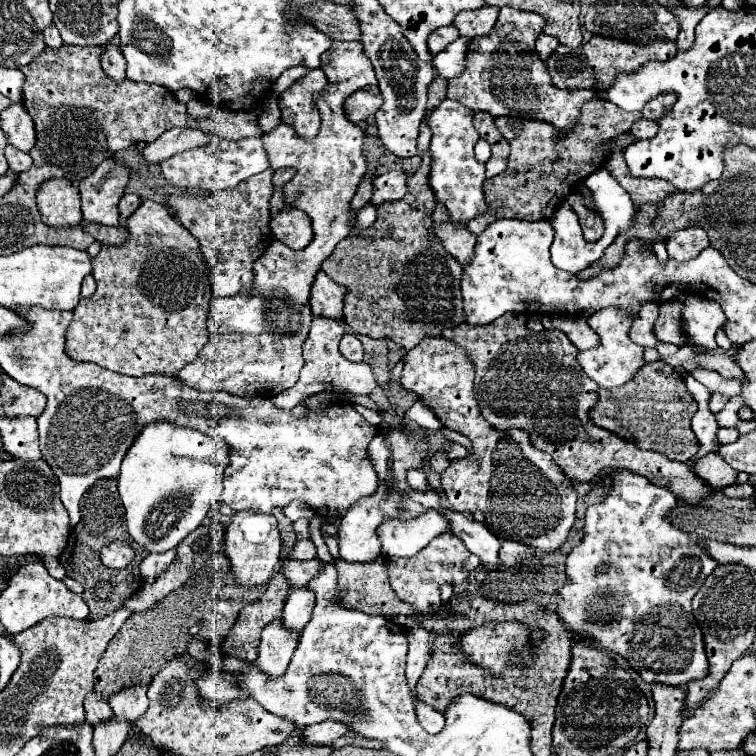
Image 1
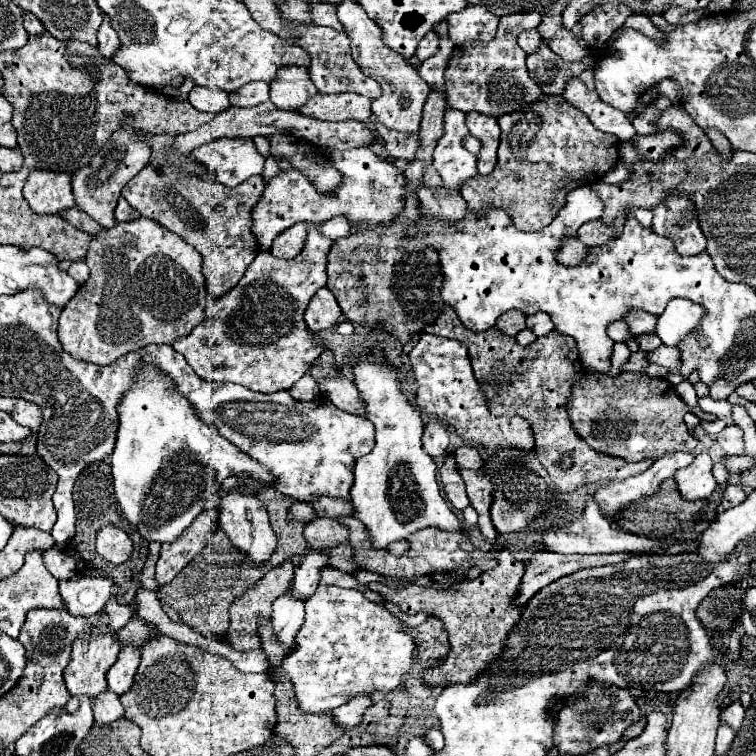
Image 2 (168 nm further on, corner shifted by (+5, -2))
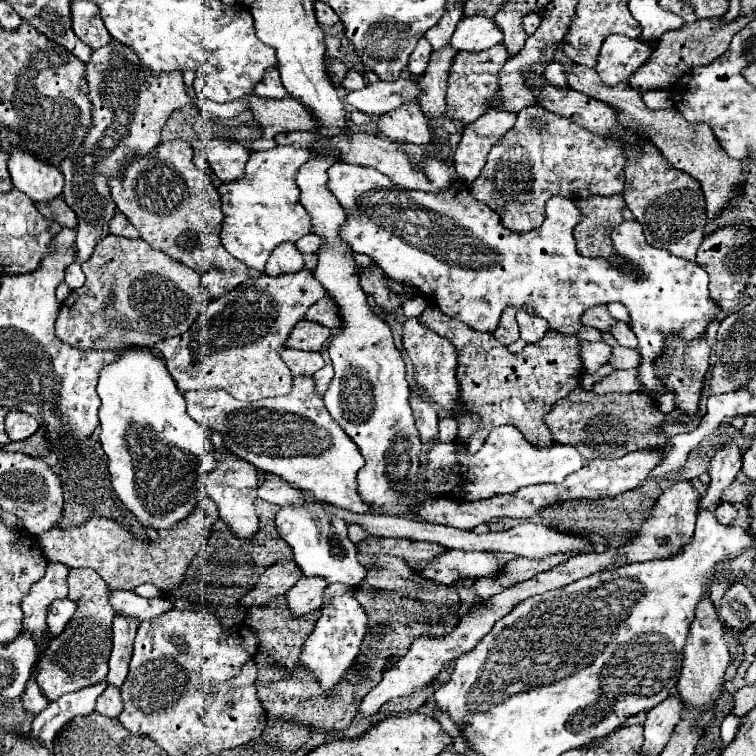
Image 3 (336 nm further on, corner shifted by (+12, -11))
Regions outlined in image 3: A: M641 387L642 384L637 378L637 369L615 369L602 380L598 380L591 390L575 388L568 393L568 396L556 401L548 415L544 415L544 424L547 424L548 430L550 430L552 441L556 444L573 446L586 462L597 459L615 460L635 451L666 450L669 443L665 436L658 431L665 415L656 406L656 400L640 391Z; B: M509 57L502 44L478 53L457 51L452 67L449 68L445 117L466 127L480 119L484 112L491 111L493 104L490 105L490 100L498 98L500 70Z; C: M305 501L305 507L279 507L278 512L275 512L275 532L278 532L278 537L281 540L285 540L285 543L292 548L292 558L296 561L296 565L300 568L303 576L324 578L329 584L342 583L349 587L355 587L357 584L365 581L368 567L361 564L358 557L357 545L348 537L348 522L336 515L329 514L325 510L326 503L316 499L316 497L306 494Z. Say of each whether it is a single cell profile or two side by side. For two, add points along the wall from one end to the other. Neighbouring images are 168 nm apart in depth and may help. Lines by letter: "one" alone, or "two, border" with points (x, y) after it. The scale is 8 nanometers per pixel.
A: two, border (639, 390), (601, 394), (590, 391)
B: one
C: one

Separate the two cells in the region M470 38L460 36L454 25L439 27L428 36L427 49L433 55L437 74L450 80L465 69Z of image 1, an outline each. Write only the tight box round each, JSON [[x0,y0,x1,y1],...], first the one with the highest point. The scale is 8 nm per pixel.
[[427,25,460,56],[433,36,470,80]]

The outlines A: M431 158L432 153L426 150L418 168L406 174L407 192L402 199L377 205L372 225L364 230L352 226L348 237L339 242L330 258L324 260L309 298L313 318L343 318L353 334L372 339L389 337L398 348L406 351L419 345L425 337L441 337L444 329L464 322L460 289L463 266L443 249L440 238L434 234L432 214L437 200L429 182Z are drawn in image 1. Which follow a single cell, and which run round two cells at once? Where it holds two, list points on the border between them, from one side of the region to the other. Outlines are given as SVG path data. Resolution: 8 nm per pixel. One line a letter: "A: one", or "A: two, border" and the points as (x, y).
A: two, border (321, 270), (344, 289), (343, 317)

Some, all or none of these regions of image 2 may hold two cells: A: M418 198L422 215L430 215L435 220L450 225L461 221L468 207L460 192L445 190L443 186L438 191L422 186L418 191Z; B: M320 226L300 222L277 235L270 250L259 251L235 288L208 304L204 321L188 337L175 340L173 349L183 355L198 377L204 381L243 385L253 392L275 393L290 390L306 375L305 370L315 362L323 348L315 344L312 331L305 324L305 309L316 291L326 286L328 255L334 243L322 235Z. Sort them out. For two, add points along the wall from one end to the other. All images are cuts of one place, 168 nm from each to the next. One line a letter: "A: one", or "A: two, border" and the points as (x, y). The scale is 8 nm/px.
A: one
B: two, border (310, 224), (307, 228), (304, 244), (293, 258), (280, 258), (271, 253), (270, 250)

